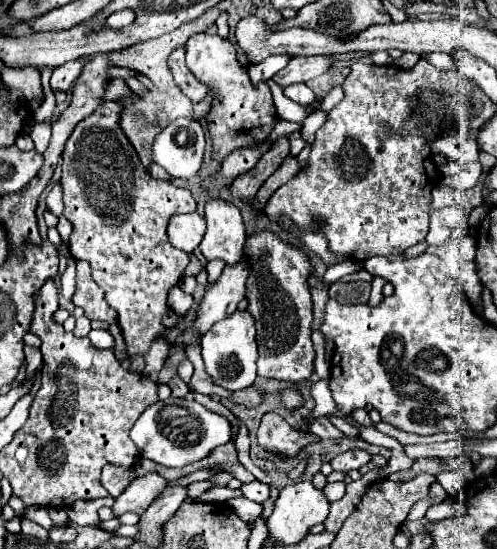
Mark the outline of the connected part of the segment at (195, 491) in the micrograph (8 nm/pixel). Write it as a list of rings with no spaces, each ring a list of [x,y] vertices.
[[[206,479],[204,483],[192,483],[192,485],[188,485],[188,497],[192,497],[192,499],[196,499],[196,497],[200,497],[202,493],[206,493],[206,491],[210,491],[214,487],[214,483],[210,481],[210,479]]]

